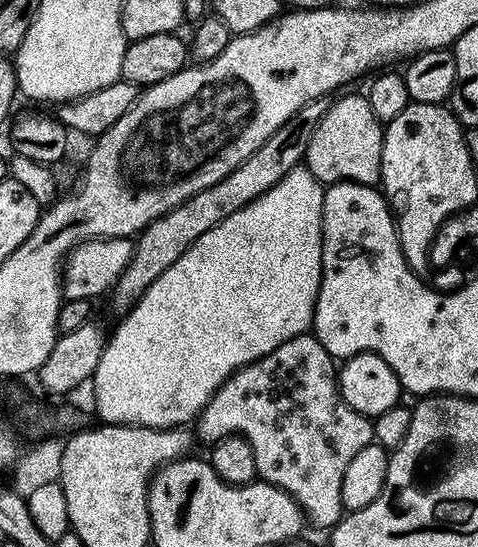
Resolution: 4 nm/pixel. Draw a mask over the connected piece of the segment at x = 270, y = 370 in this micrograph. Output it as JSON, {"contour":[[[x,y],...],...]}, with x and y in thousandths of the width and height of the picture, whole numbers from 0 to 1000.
{"contour":[[[636,611],[598,622],[559,651],[502,673],[452,713],[412,762],[416,797],[446,815],[473,797],[508,797],[529,815],[544,879],[596,896],[626,921],[636,945],[667,965],[690,969],[718,949],[722,931],[713,910],[713,881],[730,845],[778,812],[785,784],[770,762],[757,761],[720,735],[709,718],[705,665],[657,612]]]}

